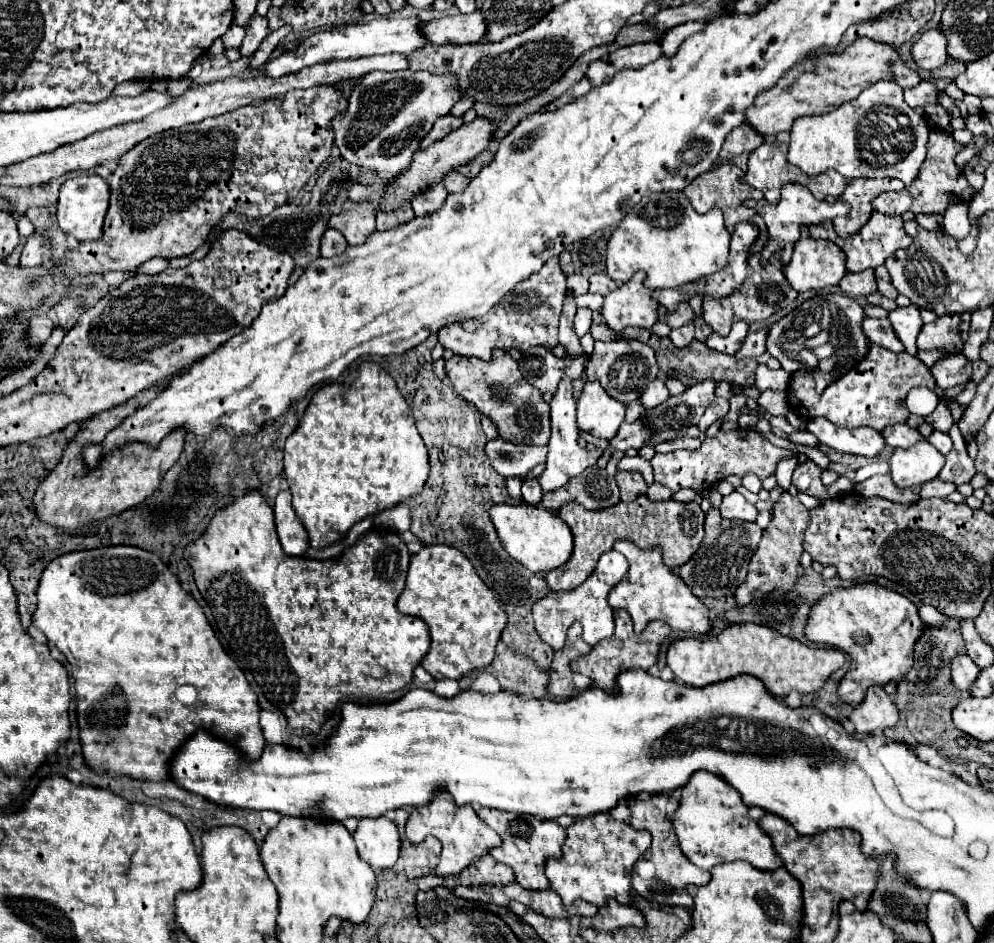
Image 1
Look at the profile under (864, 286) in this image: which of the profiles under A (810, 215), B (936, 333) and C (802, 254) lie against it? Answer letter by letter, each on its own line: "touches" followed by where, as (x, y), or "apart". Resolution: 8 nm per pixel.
A: apart
B: apart
C: touches (842, 278)

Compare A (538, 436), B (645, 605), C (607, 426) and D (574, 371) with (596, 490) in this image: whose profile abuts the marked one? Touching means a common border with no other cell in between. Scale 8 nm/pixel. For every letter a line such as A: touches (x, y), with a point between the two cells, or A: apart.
A: apart
B: apart
C: apart
D: touches (569, 479)

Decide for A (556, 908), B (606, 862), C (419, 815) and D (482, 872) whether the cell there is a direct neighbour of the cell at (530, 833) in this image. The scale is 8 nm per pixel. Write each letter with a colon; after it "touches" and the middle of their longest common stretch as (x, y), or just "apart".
A: touches (537, 890)
B: touches (555, 858)
C: touches (491, 828)
D: touches (505, 864)

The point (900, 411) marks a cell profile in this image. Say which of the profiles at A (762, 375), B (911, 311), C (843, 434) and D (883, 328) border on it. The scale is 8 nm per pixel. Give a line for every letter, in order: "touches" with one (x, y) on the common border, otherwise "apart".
A: touches (788, 383)
B: touches (910, 354)
C: touches (844, 427)
D: touches (886, 348)

